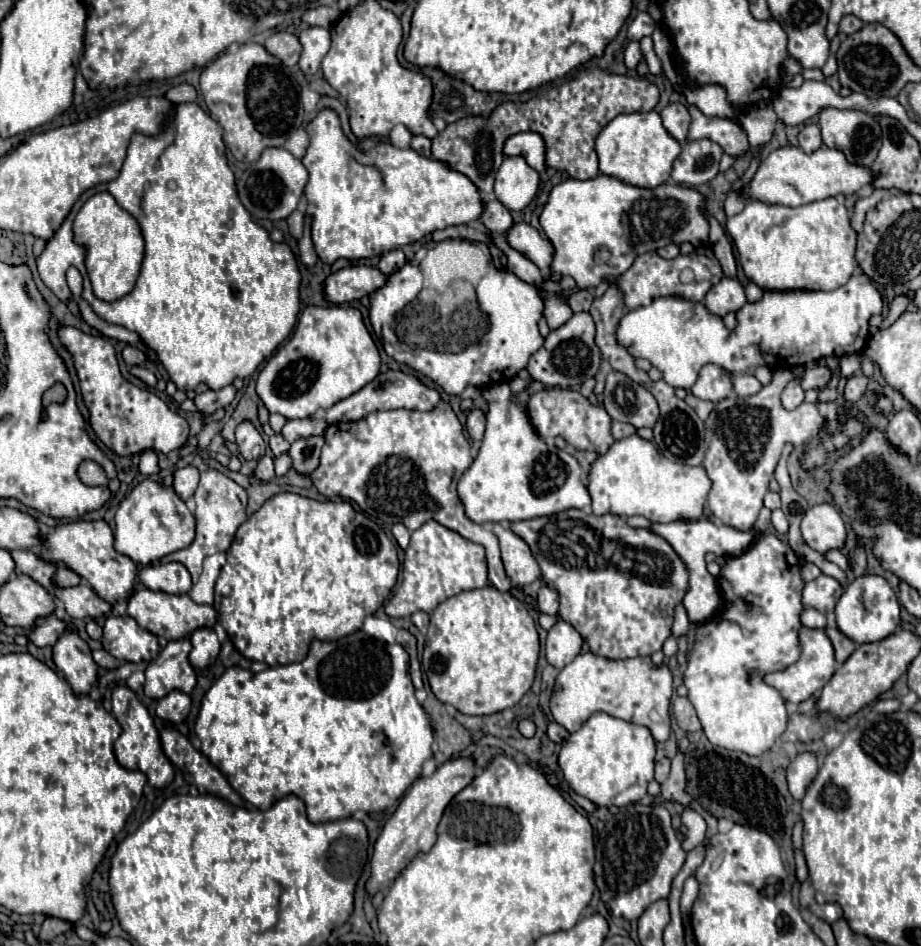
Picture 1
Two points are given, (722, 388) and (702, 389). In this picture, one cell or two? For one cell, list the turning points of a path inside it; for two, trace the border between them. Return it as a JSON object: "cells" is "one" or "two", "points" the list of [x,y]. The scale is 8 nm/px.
{"cells":"one","points":[[717,394]]}

